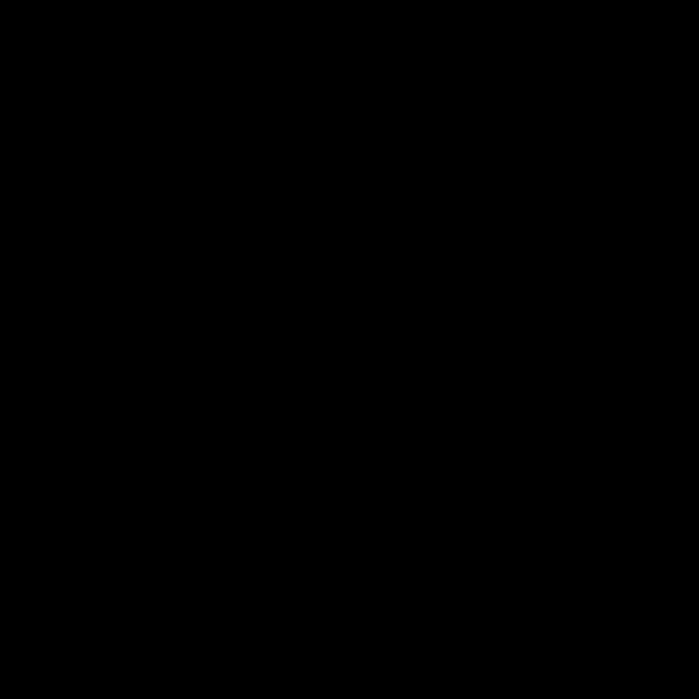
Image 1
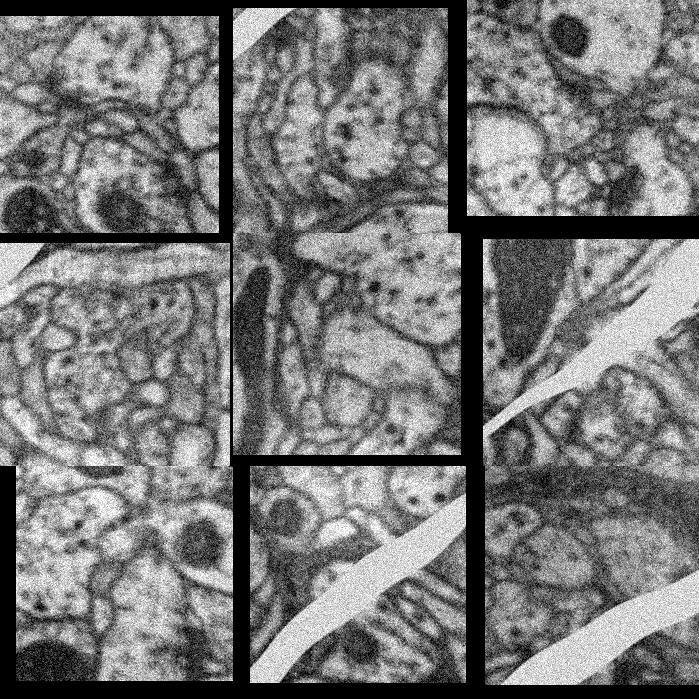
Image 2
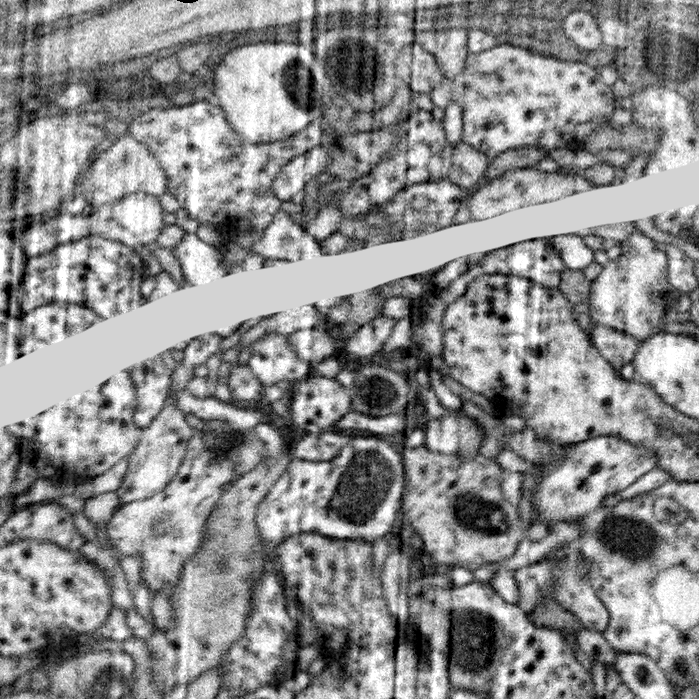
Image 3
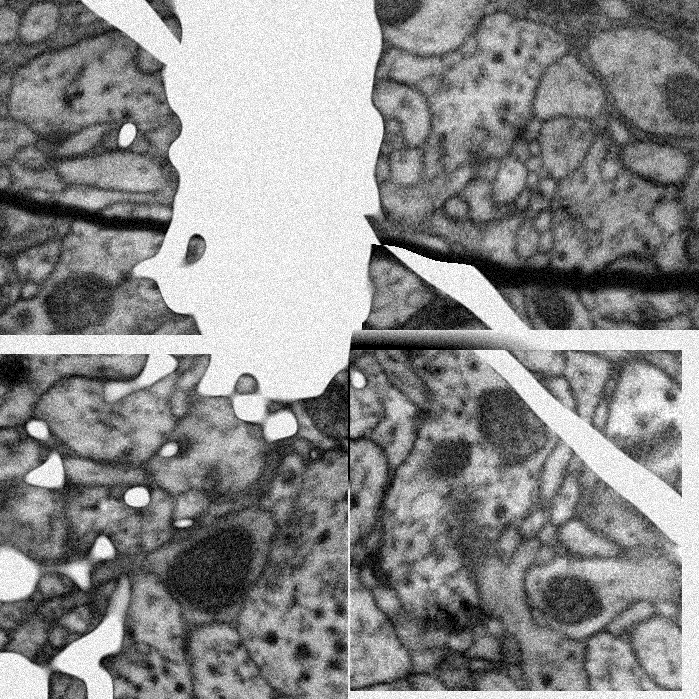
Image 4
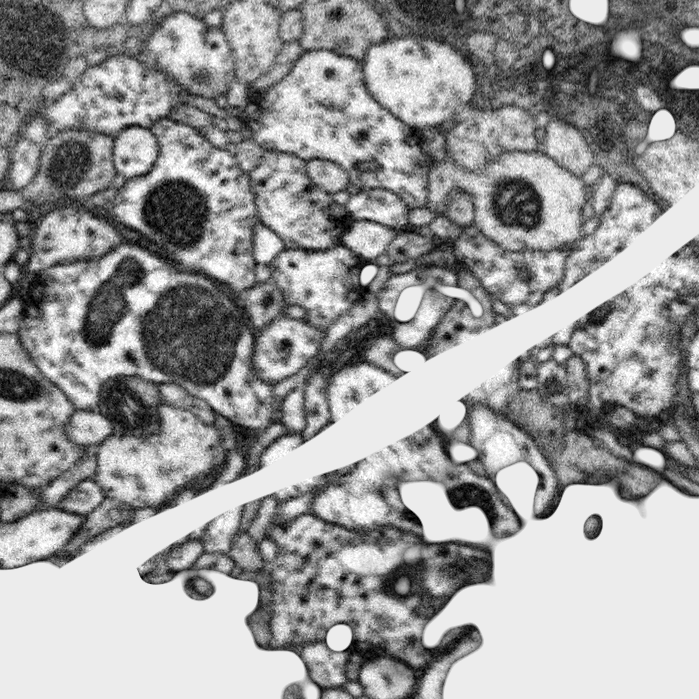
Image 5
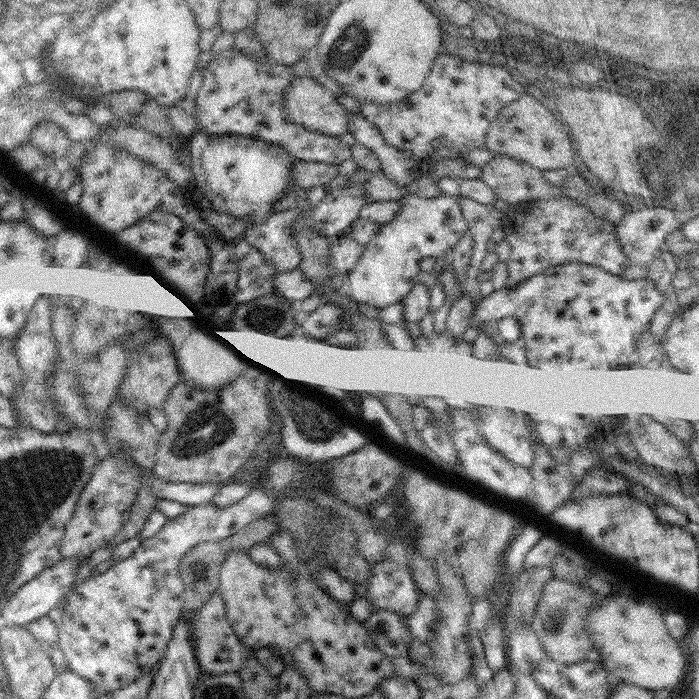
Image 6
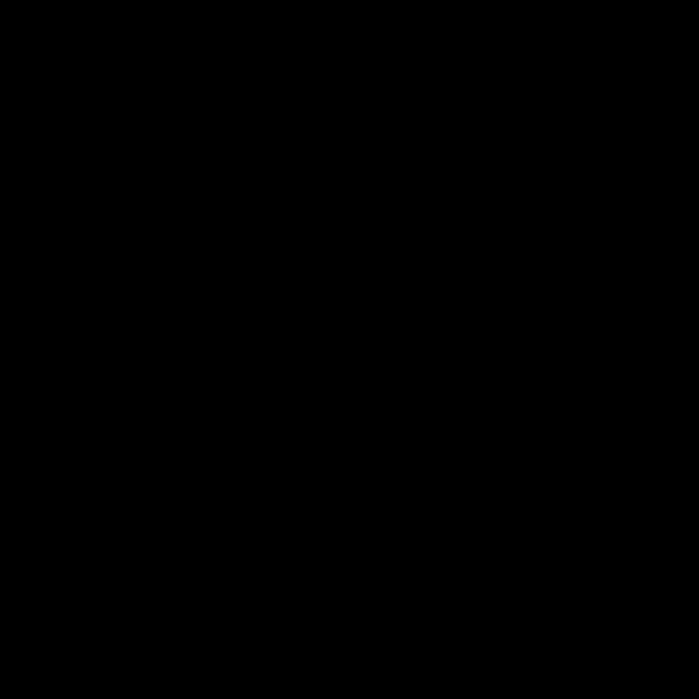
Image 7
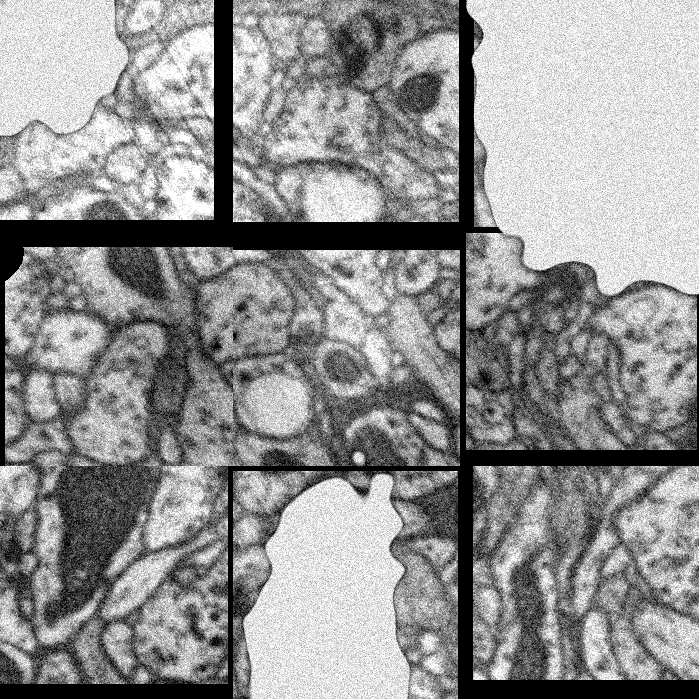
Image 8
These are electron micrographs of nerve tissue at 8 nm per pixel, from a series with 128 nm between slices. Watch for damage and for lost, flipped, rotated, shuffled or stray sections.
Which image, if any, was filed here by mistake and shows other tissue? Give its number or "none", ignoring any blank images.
none

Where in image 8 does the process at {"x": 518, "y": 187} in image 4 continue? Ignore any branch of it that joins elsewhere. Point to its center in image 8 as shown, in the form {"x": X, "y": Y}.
{"x": 501, "y": 256}

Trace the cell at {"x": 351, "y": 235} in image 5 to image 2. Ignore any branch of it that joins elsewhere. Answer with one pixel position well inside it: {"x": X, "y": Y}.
{"x": 574, "y": 187}

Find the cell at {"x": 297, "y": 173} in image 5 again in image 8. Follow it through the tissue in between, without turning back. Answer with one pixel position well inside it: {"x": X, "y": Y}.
{"x": 339, "y": 206}

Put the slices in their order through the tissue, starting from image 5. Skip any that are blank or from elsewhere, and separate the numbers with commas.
5, 2, 8, 6, 3, 4

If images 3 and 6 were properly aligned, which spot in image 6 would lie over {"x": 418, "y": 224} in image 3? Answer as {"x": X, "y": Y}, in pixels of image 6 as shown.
{"x": 230, "y": 176}

